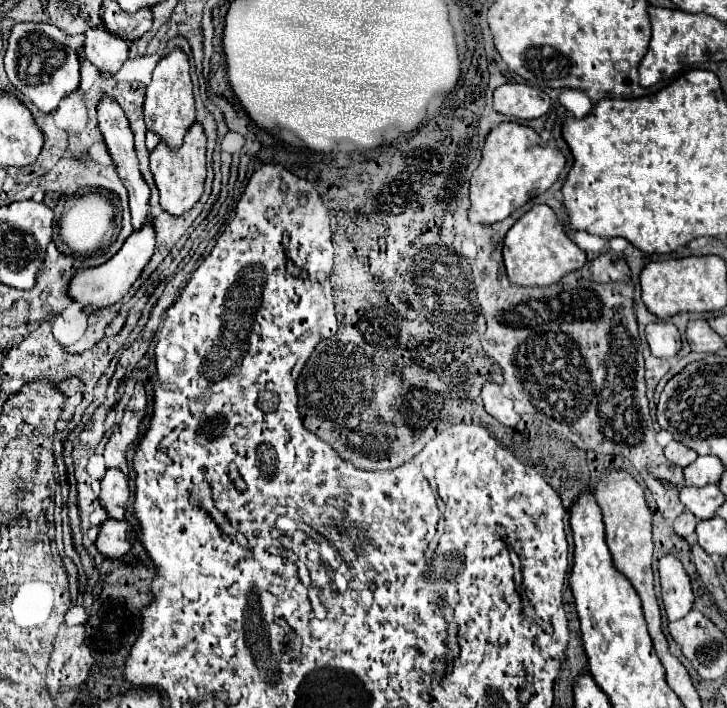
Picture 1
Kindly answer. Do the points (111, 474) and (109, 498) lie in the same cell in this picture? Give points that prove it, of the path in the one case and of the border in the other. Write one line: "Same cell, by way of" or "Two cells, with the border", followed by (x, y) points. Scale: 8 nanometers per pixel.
Same cell, by way of (108, 486)

